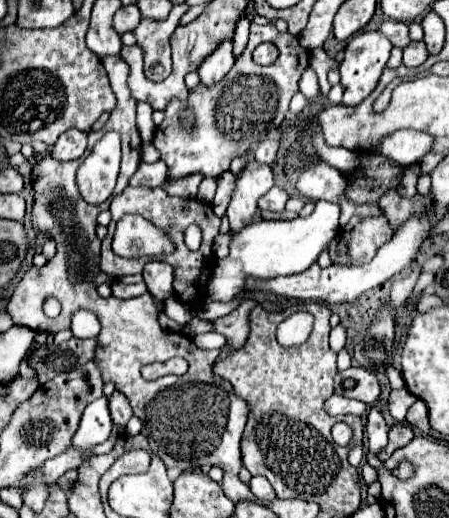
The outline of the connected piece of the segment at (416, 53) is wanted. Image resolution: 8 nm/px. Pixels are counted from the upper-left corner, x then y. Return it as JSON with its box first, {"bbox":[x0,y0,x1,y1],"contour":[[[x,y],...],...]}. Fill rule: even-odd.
{"bbox":[404,41,428,67],"contour":[[[412,41],[412,43],[404,49],[404,65],[406,65],[406,67],[418,67],[418,65],[422,65],[422,63],[426,61],[426,57],[428,57],[428,51],[426,51],[424,41],[420,41],[420,43]]]}

